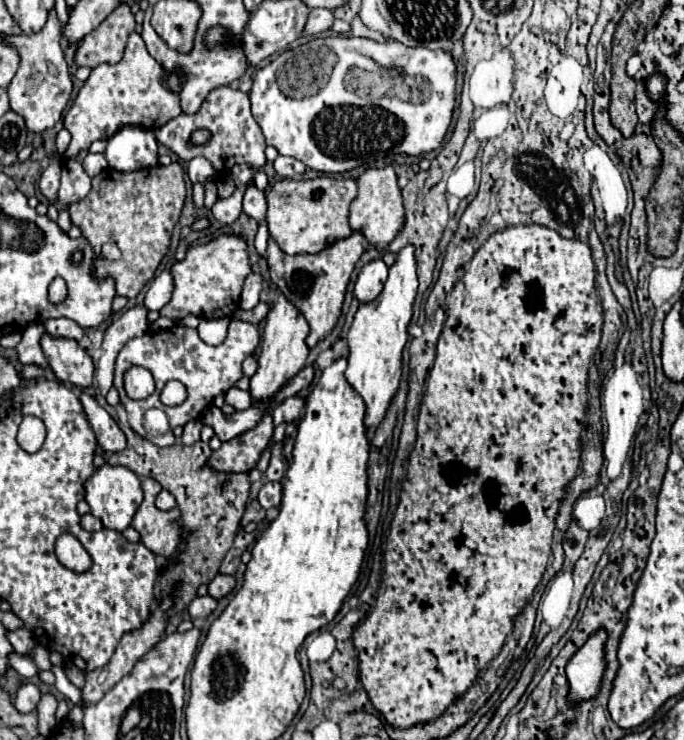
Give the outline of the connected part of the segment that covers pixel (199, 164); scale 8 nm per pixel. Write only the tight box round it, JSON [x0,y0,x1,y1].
[187,157,215,183]

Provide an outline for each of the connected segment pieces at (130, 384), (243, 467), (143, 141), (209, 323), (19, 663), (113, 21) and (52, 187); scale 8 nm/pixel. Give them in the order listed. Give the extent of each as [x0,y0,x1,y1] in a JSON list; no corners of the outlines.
[[125,367,155,399],[207,411,273,473],[105,127,157,171],[199,319,229,345],[9,653,37,679],[75,3,135,67],[39,151,61,221]]

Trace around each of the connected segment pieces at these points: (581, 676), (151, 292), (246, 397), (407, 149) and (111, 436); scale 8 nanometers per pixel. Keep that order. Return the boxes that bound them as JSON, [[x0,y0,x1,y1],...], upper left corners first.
[[565,627,607,707],[144,271,173,311],[225,387,251,411],[249,37,457,173],[79,393,127,453]]

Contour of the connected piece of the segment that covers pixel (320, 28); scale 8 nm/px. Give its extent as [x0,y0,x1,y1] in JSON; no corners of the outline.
[303,9,335,35]

